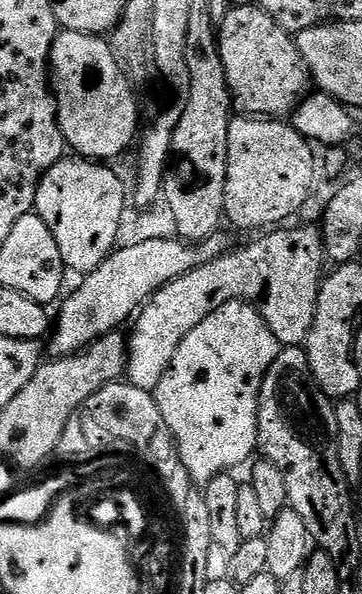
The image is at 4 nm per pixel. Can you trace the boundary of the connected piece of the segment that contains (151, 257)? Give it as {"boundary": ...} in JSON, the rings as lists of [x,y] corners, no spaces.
{"boundary":[[[214,233],[212,237],[198,243],[188,243],[174,236],[147,237],[144,241],[135,241],[132,245],[124,244],[116,248],[114,253],[104,259],[101,267],[86,274],[80,280],[83,282],[72,293],[70,290],[58,306],[59,317],[57,313],[49,333],[50,356],[55,359],[76,356],[105,335],[122,330],[122,325],[127,320],[128,324],[155,296],[156,291],[228,252],[229,244],[227,245],[225,233]]]}

